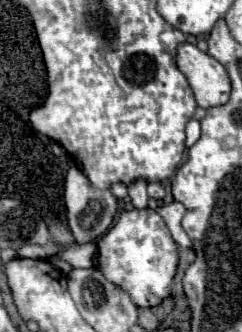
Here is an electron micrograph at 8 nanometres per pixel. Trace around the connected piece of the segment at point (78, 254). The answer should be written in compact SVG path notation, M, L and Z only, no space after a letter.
M96 243L72 245L72 247L56 253L58 259L64 259L72 267L92 267L94 265L94 255L96 255Z

